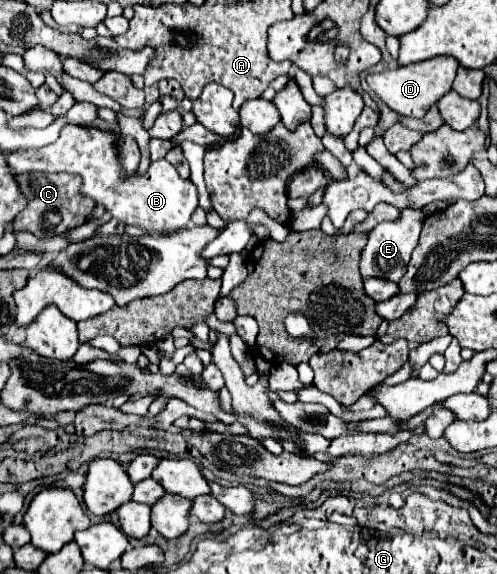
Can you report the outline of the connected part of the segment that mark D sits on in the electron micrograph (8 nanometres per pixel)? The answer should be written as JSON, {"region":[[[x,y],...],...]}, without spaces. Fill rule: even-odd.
{"region":[[[432,57],[426,61],[414,63],[414,65],[398,67],[394,71],[382,71],[382,73],[368,75],[366,81],[368,81],[370,89],[390,109],[398,111],[400,115],[408,115],[408,117],[424,117],[428,113],[428,109],[434,103],[438,103],[438,99],[452,89],[458,67],[460,67],[460,63],[454,57]]]}

